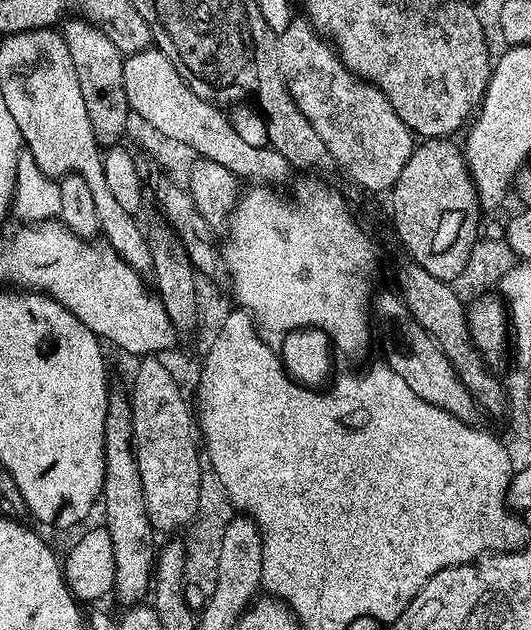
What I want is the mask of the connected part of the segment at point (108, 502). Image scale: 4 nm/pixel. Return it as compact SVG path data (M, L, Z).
M111 393L104 416L104 460L106 479L100 495L101 505L106 505L104 525L112 536L112 552L116 552L116 580L112 591L123 607L141 603L151 593L152 575L156 570L155 533L144 504L144 488L140 484L140 468L136 468L132 408L125 393Z

